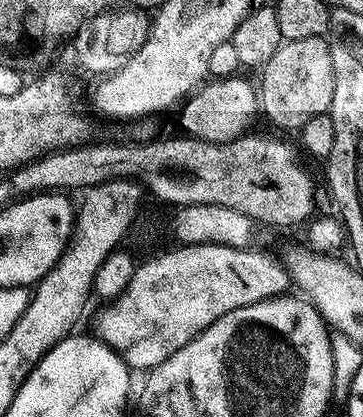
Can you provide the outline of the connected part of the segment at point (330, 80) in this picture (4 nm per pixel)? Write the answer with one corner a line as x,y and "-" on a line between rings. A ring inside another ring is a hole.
304,37
303,39
287,39
272,53
265,67
261,68
262,84
257,84
256,94
263,116
275,119
278,123
301,124
313,115
327,114
332,105
334,92
334,70
332,69
332,53
329,42
323,37

